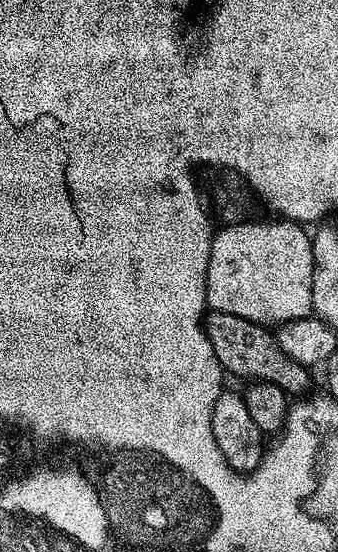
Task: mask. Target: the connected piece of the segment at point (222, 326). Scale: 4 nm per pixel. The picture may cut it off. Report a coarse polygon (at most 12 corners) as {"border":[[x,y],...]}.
{"border":[[207,314],[225,374],[307,387],[309,370],[282,351],[271,328],[236,315]]}

